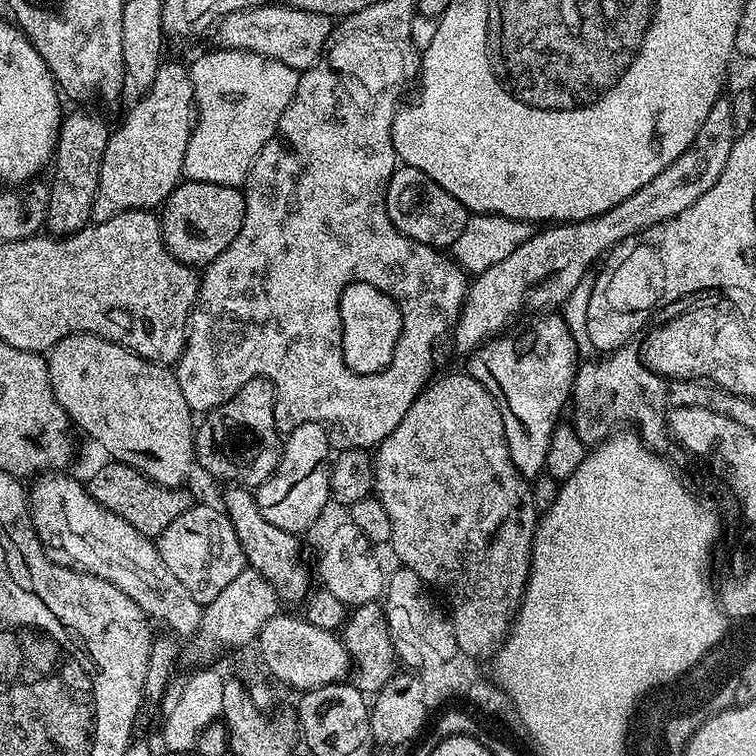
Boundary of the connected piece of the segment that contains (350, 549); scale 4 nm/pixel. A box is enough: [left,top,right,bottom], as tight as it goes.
[318,520,386,608]

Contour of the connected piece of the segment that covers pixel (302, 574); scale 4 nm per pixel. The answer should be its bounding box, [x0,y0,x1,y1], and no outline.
[223,486,310,605]

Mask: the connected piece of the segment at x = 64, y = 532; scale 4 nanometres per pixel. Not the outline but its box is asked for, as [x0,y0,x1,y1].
[28,471,204,638]

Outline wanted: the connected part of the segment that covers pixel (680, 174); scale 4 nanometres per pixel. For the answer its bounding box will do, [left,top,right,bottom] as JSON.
[450,96,737,354]

